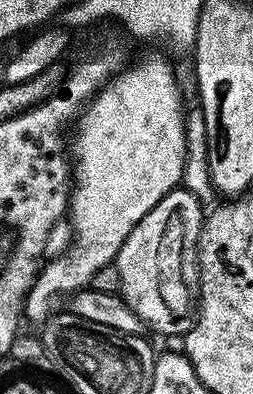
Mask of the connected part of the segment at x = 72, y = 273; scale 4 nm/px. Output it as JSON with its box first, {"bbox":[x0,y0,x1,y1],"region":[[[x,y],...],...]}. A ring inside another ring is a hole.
{"bbox":[26,56,185,322],"region":[[[147,56],[144,60],[139,60],[135,65],[124,67],[119,75],[112,80],[107,81],[102,88],[96,92],[86,108],[83,109],[78,121],[77,127],[74,129],[75,141],[70,141],[69,156],[73,161],[73,187],[69,197],[69,221],[75,227],[75,248],[71,249],[67,257],[60,262],[56,268],[50,266],[44,267],[40,271],[39,276],[35,280],[35,284],[31,288],[31,293],[27,295],[26,315],[31,316],[40,322],[46,321],[52,315],[55,303],[59,300],[62,292],[75,294],[80,290],[86,289],[98,277],[99,272],[105,270],[115,260],[115,257],[123,251],[123,243],[129,238],[129,234],[139,225],[141,218],[145,218],[145,214],[149,214],[149,210],[153,210],[153,206],[157,206],[157,202],[161,202],[161,198],[165,198],[165,194],[169,194],[174,188],[180,187],[183,179],[183,163],[185,162],[185,126],[183,125],[183,113],[185,111],[185,99],[183,100],[183,92],[179,89],[179,84],[175,81],[175,68],[163,56]]]}

